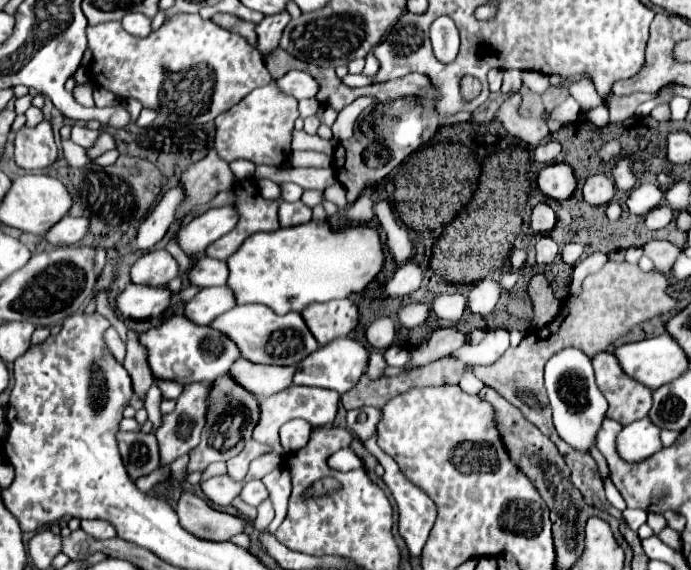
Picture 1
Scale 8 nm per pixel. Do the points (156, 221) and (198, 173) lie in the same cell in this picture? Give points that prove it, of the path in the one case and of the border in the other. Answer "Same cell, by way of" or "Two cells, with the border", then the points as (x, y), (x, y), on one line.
Two cells, with the border (175, 224), (174, 221), (175, 216), (178, 213), (178, 207), (182, 205), (182, 201), (185, 199), (183, 187), (182, 185), (180, 185)

